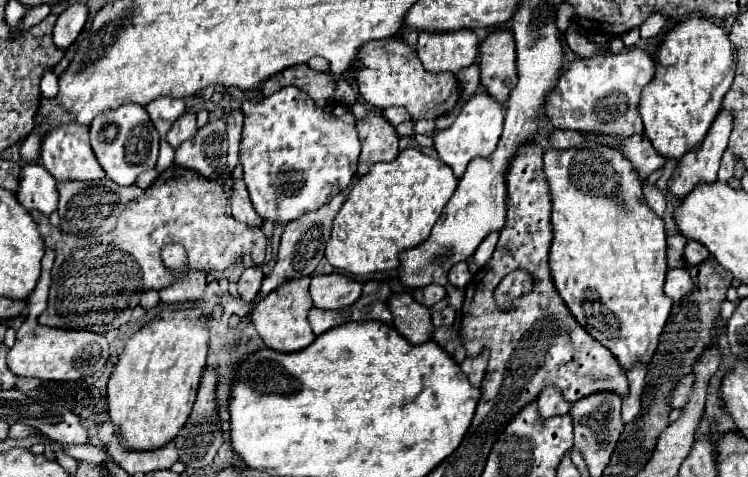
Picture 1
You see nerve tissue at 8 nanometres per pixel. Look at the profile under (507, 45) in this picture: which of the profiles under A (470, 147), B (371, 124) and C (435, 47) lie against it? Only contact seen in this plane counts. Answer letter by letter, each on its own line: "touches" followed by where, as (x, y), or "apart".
A: touches (492, 96)
B: apart
C: touches (478, 51)

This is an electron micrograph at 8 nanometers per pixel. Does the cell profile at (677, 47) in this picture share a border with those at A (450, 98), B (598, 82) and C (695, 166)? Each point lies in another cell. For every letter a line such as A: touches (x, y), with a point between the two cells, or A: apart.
A: apart
B: touches (641, 94)
C: touches (702, 139)

